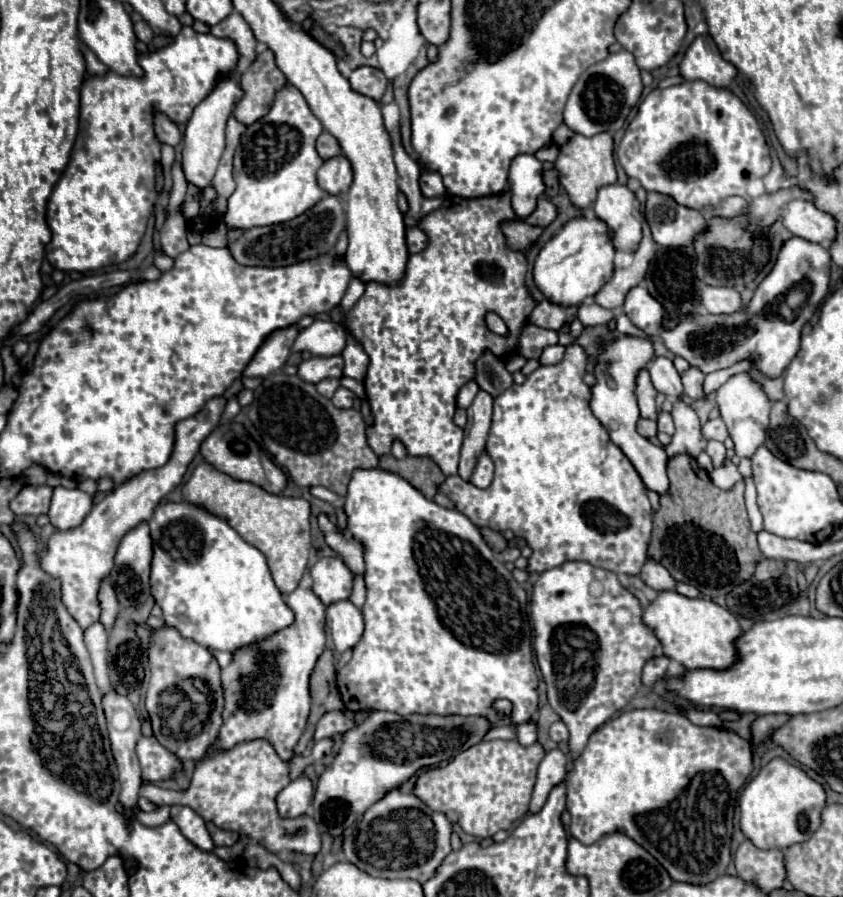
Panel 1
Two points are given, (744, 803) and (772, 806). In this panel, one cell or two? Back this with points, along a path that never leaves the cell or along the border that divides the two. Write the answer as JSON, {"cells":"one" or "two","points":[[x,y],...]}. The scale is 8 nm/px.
{"cells":"one","points":[[747,808]]}

